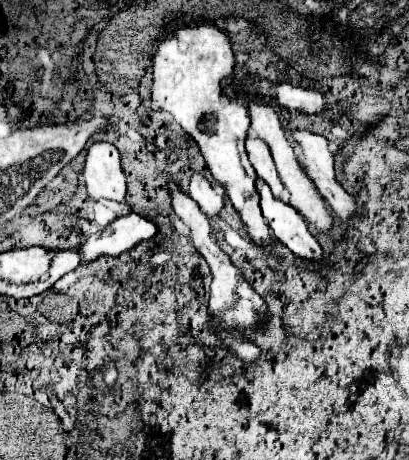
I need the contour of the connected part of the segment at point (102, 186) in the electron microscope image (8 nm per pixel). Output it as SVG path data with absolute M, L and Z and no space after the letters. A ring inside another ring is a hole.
M94 141L88 145L82 175L90 197L124 201L126 177L120 167L118 149L112 143Z

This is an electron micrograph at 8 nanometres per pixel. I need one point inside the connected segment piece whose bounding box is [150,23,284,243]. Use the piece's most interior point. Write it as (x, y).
(189, 67)

